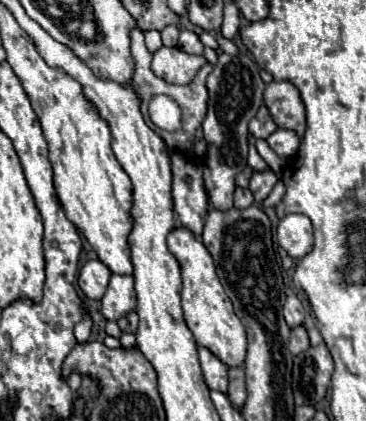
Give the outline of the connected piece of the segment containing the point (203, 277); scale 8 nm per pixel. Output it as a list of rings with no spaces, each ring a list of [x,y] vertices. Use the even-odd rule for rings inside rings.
[[[176,227],[168,235],[168,249],[178,259],[182,269],[182,311],[196,345],[212,351],[228,367],[242,367],[246,359],[246,331],[242,329],[242,321],[238,321],[234,307],[224,293],[208,249],[184,227]]]

